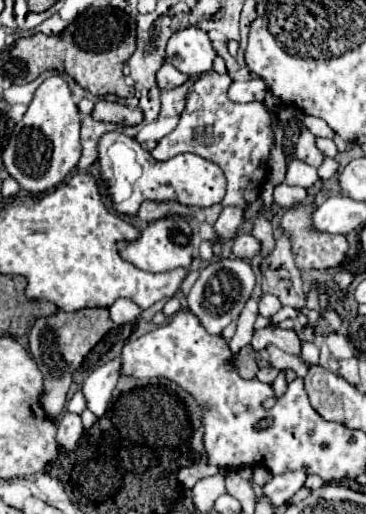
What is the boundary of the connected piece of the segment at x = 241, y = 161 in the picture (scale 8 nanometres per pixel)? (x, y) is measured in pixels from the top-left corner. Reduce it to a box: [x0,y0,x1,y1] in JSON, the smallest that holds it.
[138,70,284,224]

